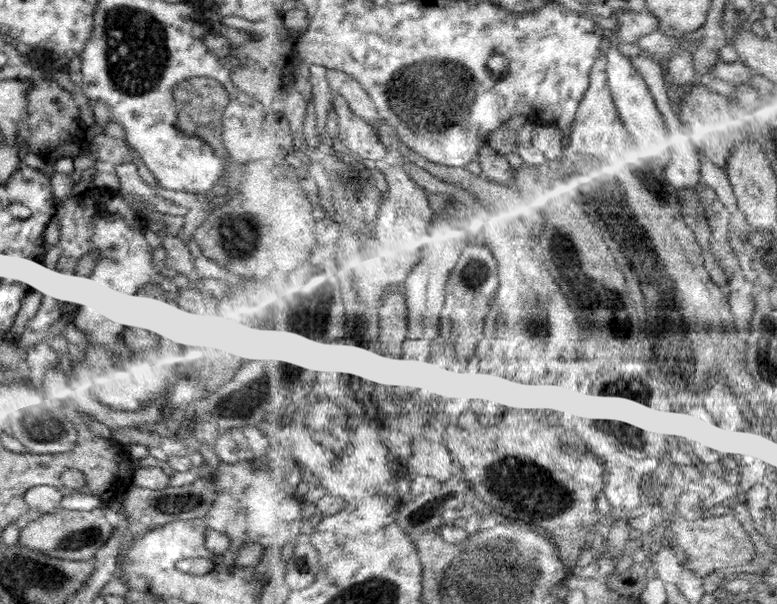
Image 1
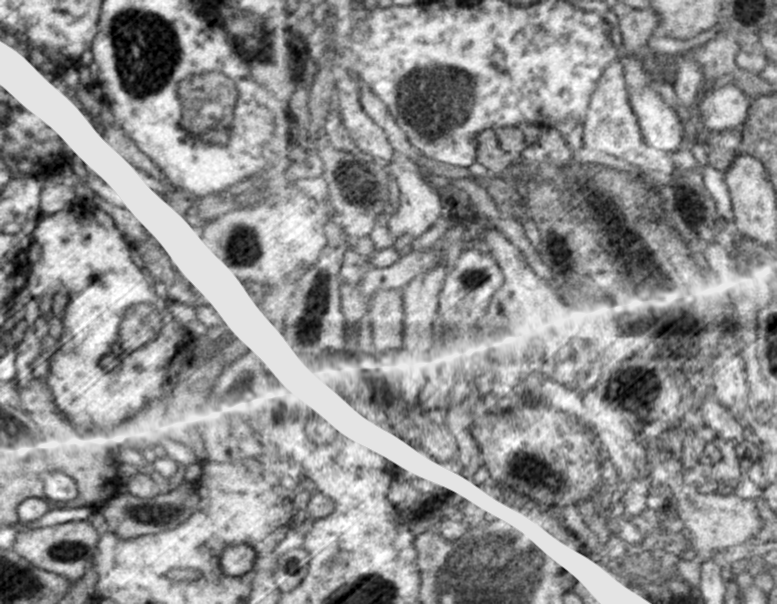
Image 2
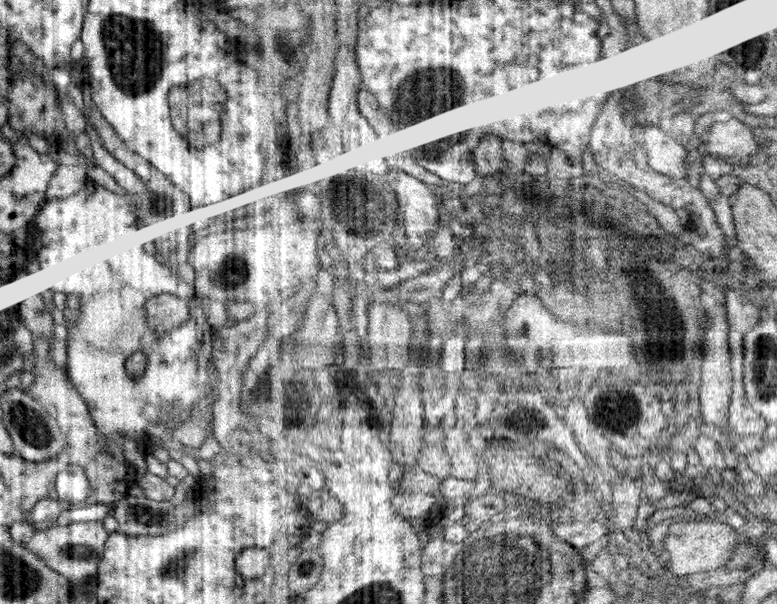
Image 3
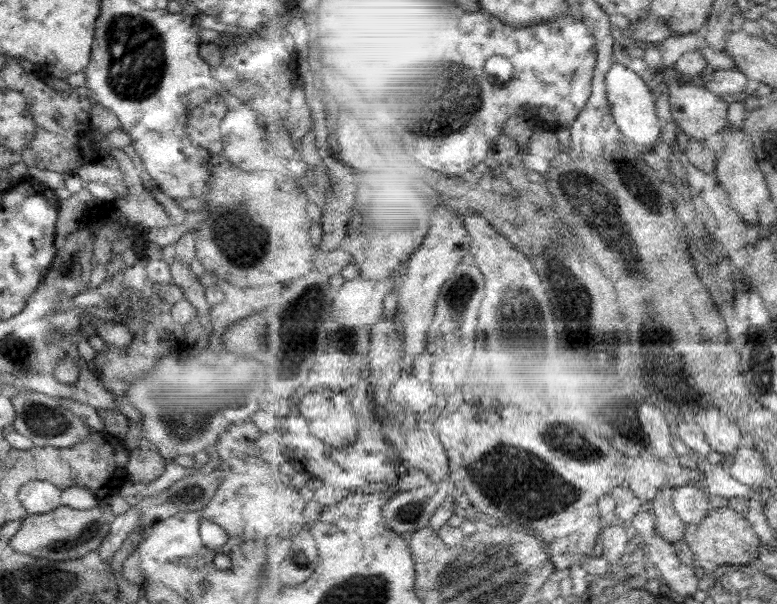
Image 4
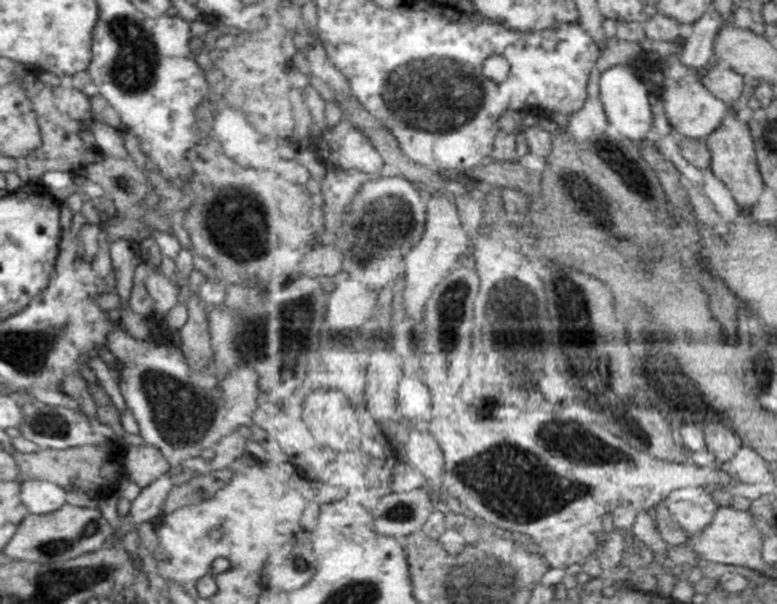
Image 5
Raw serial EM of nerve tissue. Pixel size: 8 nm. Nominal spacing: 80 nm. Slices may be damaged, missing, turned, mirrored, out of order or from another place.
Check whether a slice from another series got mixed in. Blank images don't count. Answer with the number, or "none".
none

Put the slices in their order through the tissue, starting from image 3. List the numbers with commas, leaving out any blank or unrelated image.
3, 2, 1, 4, 5

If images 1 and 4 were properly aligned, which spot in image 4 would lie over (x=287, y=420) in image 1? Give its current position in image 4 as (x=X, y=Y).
(x=285, y=411)

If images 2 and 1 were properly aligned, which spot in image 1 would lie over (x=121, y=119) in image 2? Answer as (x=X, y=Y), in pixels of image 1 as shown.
(x=114, y=120)

